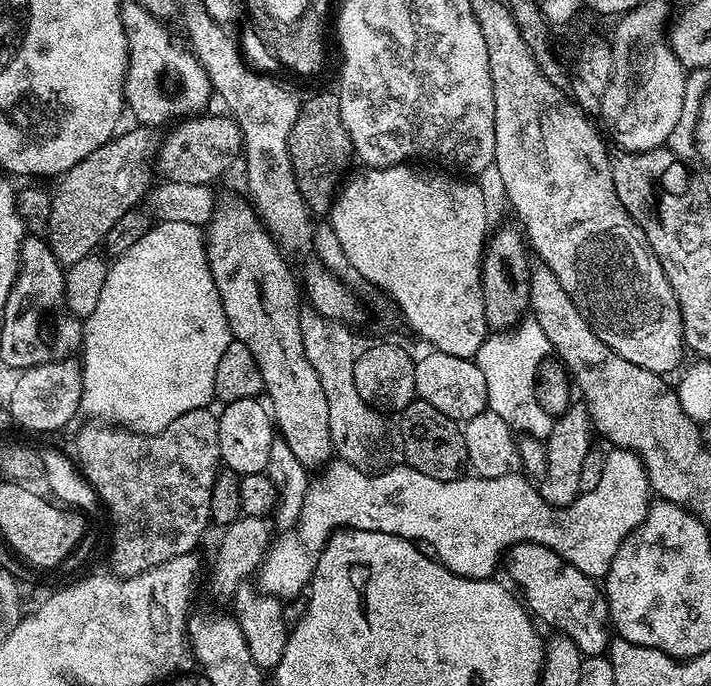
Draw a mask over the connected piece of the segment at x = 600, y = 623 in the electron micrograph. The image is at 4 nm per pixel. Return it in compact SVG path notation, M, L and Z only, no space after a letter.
M525 542L513 545L506 553L506 568L507 564L507 579L518 589L533 617L541 616L550 627L556 628L552 630L569 636L583 656L602 656L607 653L610 643L608 600L593 577L582 574L582 570L568 564L554 550L541 544Z

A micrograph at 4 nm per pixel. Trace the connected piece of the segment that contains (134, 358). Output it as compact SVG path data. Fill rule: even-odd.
M190 222L153 223L134 246L107 265L105 285L91 319L104 320L100 332L87 333L82 344L84 393L80 412L93 421L123 426L131 432L154 434L166 430L174 418L213 403L214 370L234 339L222 310L214 274L210 274L201 225Z

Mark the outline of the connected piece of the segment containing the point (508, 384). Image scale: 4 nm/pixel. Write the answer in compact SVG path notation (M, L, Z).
M531 318L521 319L507 330L493 331L476 351L476 365L478 370L482 370L482 378L486 378L488 408L508 423L513 433L520 436L546 438L552 429L554 417L540 405L536 397L540 370L551 352L552 346L542 332L542 326L538 326L538 322Z

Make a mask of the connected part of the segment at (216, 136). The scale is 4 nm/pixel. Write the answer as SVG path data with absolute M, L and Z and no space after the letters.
M209 114L189 115L181 119L177 128L172 128L161 139L158 149L158 172L164 180L170 182L190 182L191 184L211 185L232 163L242 156L244 139L240 127L227 114L208 116Z

